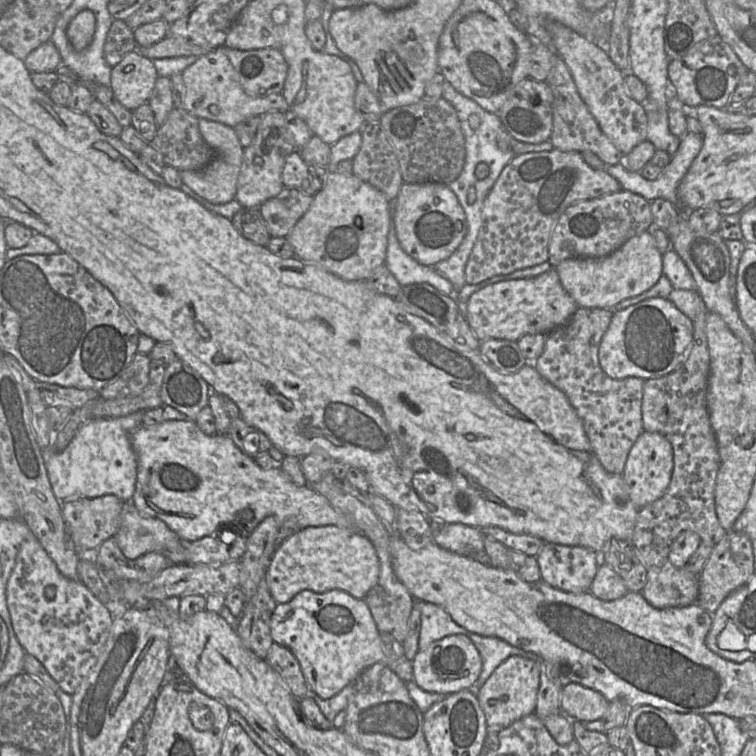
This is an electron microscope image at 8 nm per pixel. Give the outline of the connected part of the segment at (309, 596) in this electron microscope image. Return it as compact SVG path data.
M334 589L325 593L315 593L310 590L303 590L299 592L291 601L277 604L271 616L270 633L275 643L287 647L296 657L300 664L305 681L309 687L310 693L315 693L324 700L327 700L338 694L345 686L352 683L365 669L376 663L383 663L387 665L405 683L413 681L413 669L411 661L407 660L404 656L401 659L398 659L396 662L388 661L378 629L364 599L355 599L342 590Z

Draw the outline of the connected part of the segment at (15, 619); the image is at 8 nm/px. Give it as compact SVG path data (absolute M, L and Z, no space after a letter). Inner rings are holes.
M28 535L21 543L15 567L8 579L6 595L12 626L25 652L36 657L60 689L72 696L104 650L114 620L110 610L79 579L72 580L62 574L35 535ZM48 586L56 589L53 599L45 595Z

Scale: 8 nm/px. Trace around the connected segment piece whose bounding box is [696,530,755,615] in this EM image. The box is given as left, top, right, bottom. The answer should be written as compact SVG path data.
M733 530L726 532L720 542L713 547L699 574L699 592L696 603L709 614L714 614L720 604L732 592L744 586L754 573L753 547L750 539L745 534Z

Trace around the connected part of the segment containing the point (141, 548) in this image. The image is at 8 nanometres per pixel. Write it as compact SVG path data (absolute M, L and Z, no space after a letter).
M132 501L124 502L121 524L115 538L122 553L131 560L148 552L161 551L171 541L181 541L165 522L142 515Z

